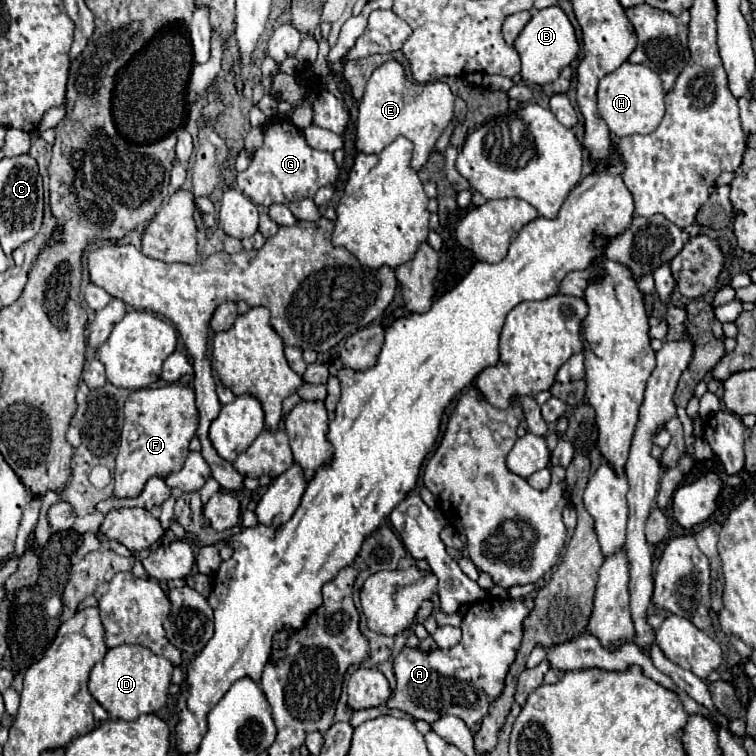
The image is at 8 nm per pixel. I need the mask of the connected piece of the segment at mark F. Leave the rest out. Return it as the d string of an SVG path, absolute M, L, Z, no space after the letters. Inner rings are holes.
M170 383L156 389L132 391L124 405L124 427L120 433L120 449L114 471L114 497L138 497L150 477L166 479L172 471L180 471L188 457L188 443L198 429L198 409L194 405L194 389Z

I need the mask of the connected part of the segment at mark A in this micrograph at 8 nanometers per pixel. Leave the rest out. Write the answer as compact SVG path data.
M486 597L474 603L464 615L464 641L450 649L434 649L422 653L420 649L404 647L394 659L396 689L386 707L398 707L416 719L434 723L442 715L460 717L466 727L476 733L488 707L504 691L504 679L508 667L516 659L516 651L522 643L522 623L534 607L532 597L524 599L496 599Z

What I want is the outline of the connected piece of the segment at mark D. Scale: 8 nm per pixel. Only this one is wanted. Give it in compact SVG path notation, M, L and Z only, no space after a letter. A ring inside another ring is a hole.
M120 645L108 649L104 659L92 667L88 689L92 697L110 713L110 717L122 721L134 721L140 715L154 713L166 705L172 669L174 667L168 659L154 655L146 647Z

